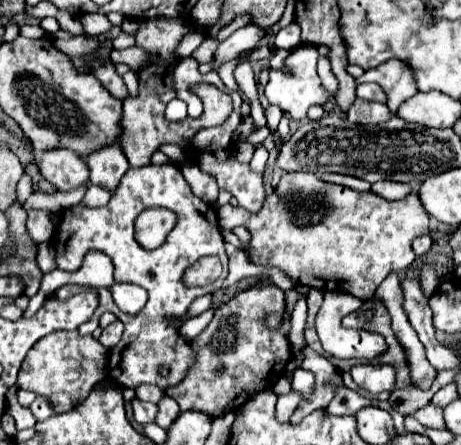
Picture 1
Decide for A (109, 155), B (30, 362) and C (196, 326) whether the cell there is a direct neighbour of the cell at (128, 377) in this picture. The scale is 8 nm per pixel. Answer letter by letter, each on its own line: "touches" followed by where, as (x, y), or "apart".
A: touches (122, 178)
B: touches (108, 364)
C: touches (182, 336)

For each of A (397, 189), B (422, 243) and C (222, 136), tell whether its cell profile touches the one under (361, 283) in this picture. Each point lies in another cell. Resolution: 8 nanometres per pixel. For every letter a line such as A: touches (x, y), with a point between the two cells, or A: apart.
A: touches (388, 198)
B: touches (411, 245)
C: touches (252, 212)

